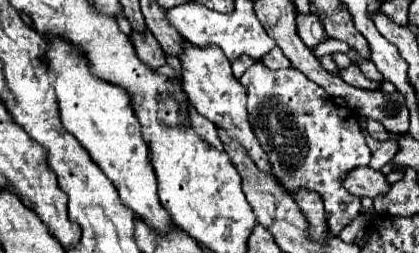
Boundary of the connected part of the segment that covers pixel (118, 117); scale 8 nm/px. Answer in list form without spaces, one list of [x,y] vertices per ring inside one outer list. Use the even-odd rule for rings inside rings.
[[[61,35],[45,37],[49,43],[47,65],[55,75],[55,93],[59,101],[59,113],[63,127],[87,149],[91,159],[113,181],[125,207],[143,217],[157,233],[165,233],[173,223],[157,197],[157,177],[153,175],[149,149],[141,135],[141,125],[131,109],[129,93],[103,81],[91,73],[91,63],[81,45],[69,43]],[[169,225],[169,227],[167,227]]]

